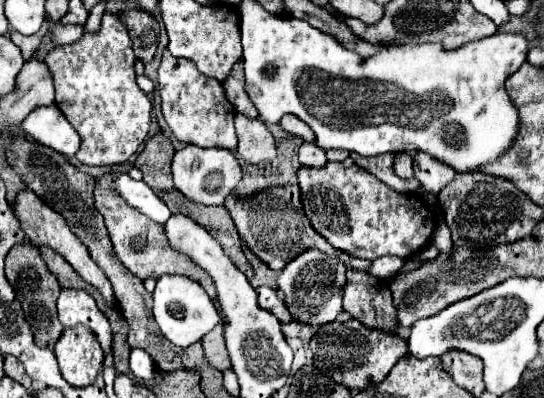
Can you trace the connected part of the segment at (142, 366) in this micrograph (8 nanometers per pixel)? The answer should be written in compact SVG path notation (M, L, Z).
M133 348L131 350L131 362L129 362L129 366L131 366L133 376L139 378L139 380L149 382L149 380L155 378L155 362L149 356L149 352L145 352L143 348Z

